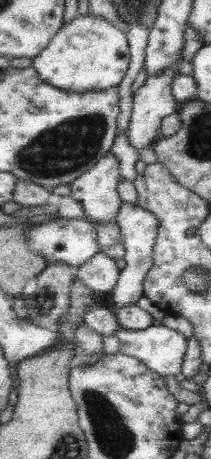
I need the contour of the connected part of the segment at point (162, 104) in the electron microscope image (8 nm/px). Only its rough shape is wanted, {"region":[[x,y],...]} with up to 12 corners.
{"region":[[178,63],[135,92],[126,130],[136,149],[154,148],[163,119],[180,109]]}

